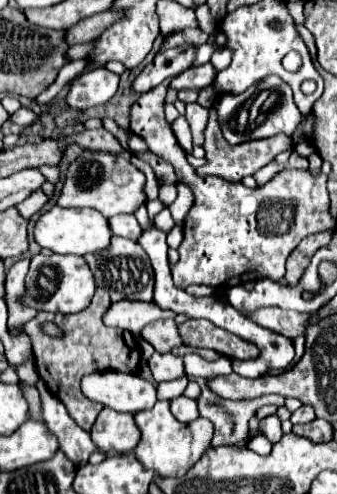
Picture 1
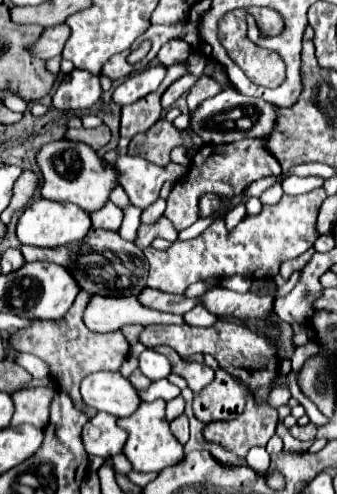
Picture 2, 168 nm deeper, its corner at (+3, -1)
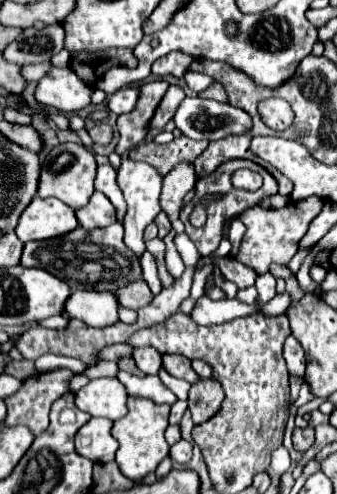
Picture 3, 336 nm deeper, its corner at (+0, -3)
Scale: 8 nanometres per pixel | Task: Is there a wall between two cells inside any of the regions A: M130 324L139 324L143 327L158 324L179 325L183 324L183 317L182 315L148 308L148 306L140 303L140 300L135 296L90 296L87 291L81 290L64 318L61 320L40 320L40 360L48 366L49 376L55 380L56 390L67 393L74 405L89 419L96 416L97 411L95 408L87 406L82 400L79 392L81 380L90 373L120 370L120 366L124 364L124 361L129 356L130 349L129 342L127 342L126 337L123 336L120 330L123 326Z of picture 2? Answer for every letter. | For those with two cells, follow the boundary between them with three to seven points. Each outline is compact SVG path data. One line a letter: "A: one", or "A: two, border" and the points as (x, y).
A: two, border (90, 296), (84, 308), (83, 323), (92, 331), (119, 331)

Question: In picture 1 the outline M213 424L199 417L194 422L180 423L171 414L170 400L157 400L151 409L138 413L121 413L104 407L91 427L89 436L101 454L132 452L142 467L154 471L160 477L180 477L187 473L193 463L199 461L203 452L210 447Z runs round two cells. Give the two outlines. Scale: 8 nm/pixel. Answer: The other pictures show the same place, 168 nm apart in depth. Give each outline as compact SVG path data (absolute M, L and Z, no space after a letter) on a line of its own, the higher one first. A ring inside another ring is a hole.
M157 400L151 409L135 413L134 420L139 427L140 441L132 453L142 467L154 471L160 477L180 477L187 473L210 447L214 435L213 424L205 418L199 417L188 424L180 423L171 414L170 400Z
M104 407L91 427L89 436L101 454L133 452L140 441L139 427L135 424L134 414L121 413Z

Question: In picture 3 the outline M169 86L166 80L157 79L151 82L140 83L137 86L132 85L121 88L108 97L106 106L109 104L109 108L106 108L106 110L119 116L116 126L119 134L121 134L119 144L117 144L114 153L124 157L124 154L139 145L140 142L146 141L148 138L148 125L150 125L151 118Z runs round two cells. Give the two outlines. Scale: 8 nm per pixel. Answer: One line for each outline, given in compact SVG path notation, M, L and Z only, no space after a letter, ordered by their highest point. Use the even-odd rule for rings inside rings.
M164 79L140 83L139 98L131 112L121 114L117 118L116 126L121 138L114 153L124 157L132 148L148 138L148 125L155 114L155 110L163 99L169 84Z
M136 85L121 88L108 97L106 106L109 104L109 108L106 108L106 110L107 112L112 112L117 116L131 112L135 107L135 103L137 103L138 98L139 88Z

